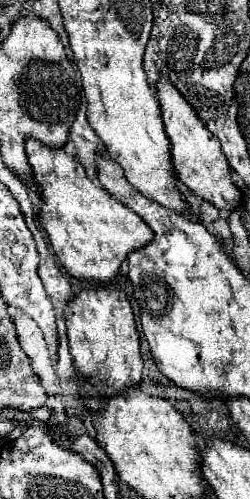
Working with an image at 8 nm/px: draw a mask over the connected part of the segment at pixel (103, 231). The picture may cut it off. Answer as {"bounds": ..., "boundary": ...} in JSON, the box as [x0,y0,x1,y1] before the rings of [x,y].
{"bounds":[25,138,153,282],"boundary":[[[31,138],[27,140],[25,150],[43,200],[39,222],[49,234],[51,248],[61,266],[79,282],[115,282],[129,252],[143,248],[153,240],[149,226],[101,186],[95,186],[73,156],[67,156],[63,150],[41,146],[41,142]]]}

